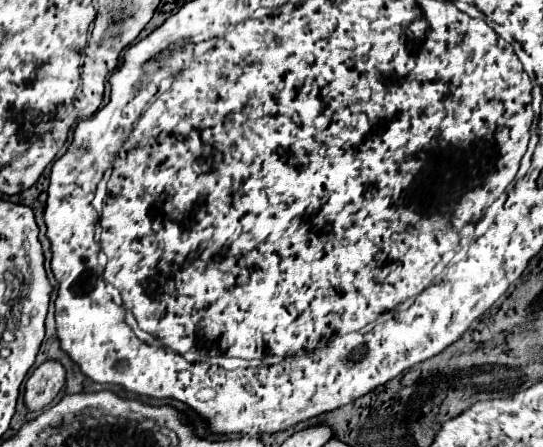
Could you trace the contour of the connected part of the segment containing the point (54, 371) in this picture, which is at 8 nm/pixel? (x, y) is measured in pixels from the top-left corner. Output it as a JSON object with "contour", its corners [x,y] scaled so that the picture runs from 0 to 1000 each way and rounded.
{"contour":[[[81,808],[48,852],[44,902],[55,919],[77,919],[96,902],[118,861],[122,826],[110,808]]]}

